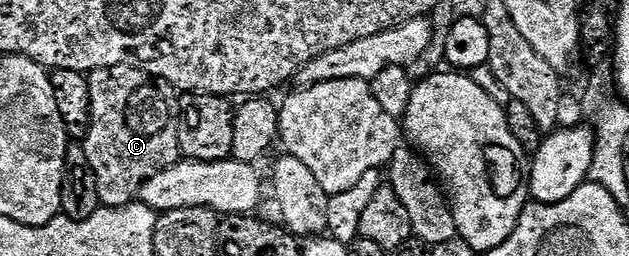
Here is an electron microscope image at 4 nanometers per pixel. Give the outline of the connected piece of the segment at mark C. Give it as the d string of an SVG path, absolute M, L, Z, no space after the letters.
M127 65L89 74L90 130L84 138L86 158L96 175L100 206L124 209L135 204L143 187L160 171L178 164L179 92L164 79L149 77Z

